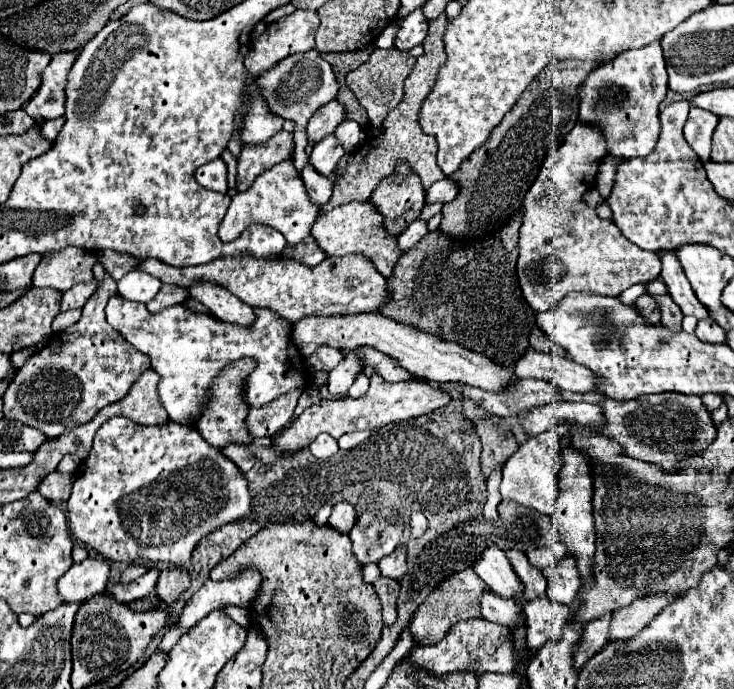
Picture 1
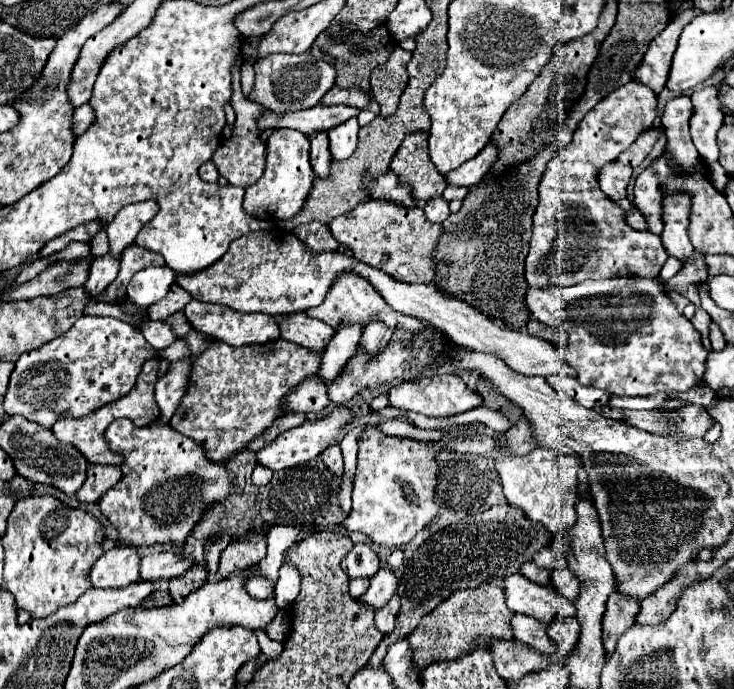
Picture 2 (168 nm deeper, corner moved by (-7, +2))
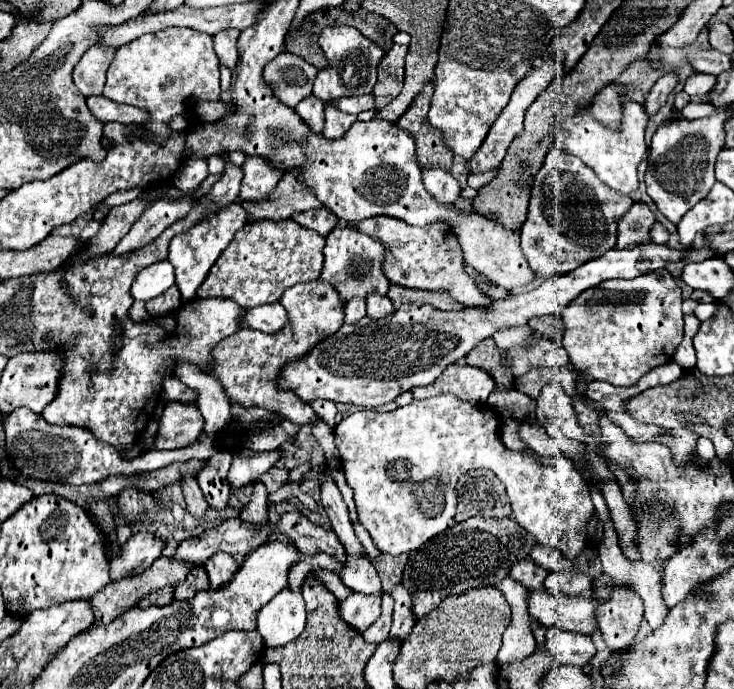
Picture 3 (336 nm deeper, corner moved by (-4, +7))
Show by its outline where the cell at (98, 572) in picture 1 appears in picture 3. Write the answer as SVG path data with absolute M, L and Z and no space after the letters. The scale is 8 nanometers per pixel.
M139 531L131 535L129 541L111 555L111 565L109 565L111 581L119 581L121 577L135 577L143 573L161 555L161 549L163 549L163 541L157 539L153 533Z

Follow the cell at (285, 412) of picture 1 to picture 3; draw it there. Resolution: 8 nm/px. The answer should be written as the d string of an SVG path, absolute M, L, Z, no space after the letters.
M317 399L317 401L311 401L309 403L311 405L311 409L315 411L315 415L319 417L319 419L323 419L327 425L335 425L335 413L337 413L337 409L335 409L335 403L333 401L325 401L325 399Z

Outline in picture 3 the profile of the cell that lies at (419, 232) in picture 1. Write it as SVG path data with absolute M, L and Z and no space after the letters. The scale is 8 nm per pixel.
M441 169L423 171L423 183L425 183L425 189L433 195L437 203L453 205L459 199L461 187L457 179L447 171L441 171Z

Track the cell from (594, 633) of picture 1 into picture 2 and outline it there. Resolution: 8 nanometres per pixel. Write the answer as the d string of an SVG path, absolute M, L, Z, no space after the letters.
M620 592L610 594L606 602L606 612L602 620L604 648L608 654L614 652L618 638L636 622L636 612L640 612L640 600L626 598Z

